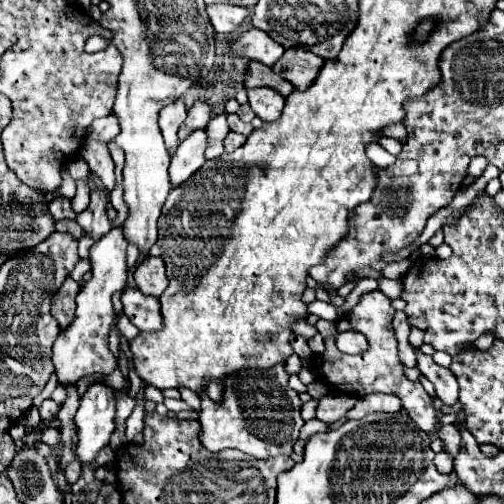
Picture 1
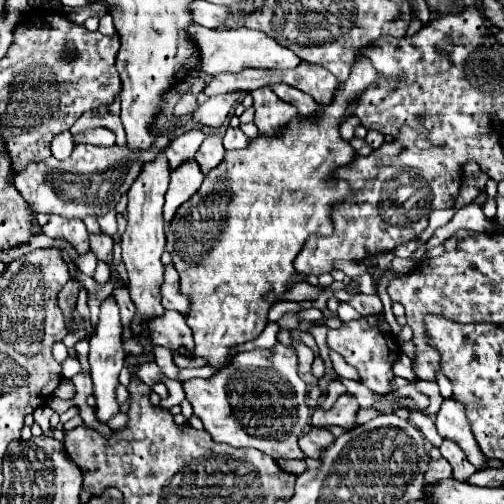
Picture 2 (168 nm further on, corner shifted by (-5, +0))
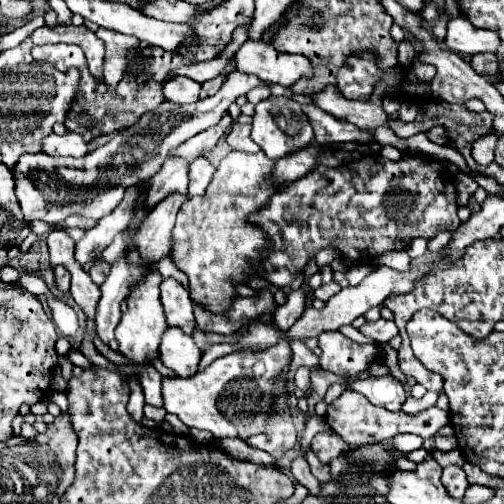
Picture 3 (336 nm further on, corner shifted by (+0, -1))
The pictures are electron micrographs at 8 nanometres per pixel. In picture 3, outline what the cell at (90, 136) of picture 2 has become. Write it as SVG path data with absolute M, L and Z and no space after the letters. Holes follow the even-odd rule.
M65 132L63 136L57 134L49 134L47 138L43 138L43 150L49 156L71 156L71 158L81 158L85 156L89 150L89 146L83 142L83 138L79 138L79 134L75 132Z

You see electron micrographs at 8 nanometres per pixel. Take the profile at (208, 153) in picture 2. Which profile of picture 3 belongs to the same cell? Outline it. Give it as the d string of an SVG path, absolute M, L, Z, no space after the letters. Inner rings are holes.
M197 158L189 170L189 196L205 194L207 186L211 184L213 172L215 172L215 168L211 166L211 162L207 158Z

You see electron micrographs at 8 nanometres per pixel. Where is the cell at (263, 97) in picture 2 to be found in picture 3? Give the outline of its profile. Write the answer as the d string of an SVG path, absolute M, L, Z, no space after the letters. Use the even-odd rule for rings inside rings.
M271 96L269 100L263 100L257 104L255 116L253 116L253 132L251 138L261 146L261 150L267 154L267 158L271 160L279 160L295 150L301 150L305 146L309 146L315 138L313 128L309 124L307 114L303 114L303 108L299 106L299 102L289 100L289 98L275 98Z

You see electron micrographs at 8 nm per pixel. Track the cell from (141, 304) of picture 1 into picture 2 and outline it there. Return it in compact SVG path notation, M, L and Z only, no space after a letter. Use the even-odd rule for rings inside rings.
M166 309L164 317L158 317L158 319L152 317L152 321L146 327L148 327L150 341L156 345L168 347L172 353L176 353L176 349L180 347L186 347L188 351L194 349L192 331L188 329L182 313Z

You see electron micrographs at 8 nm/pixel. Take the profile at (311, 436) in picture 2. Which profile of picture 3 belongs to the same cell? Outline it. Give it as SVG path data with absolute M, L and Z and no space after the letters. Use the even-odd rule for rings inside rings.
M333 430L317 434L317 436L313 438L313 442L311 442L311 448L313 448L313 452L317 454L317 458L319 458L323 464L329 464L333 458L337 458L339 454L343 454L343 450L351 450L351 448L339 438L339 434L335 434Z

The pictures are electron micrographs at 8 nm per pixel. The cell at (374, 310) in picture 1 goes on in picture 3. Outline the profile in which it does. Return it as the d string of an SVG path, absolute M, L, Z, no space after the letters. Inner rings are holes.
M337 330L323 332L319 336L319 348L323 350L319 356L321 368L341 376L357 376L379 358L379 346L355 344Z

